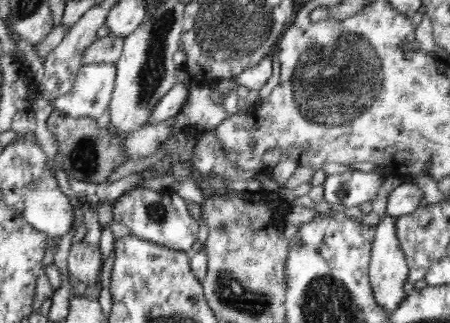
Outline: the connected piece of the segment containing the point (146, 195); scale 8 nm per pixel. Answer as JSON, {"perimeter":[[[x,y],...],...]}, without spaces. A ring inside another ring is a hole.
{"perimeter":[[[137,185],[115,202],[112,212],[112,220],[128,226],[130,234],[164,247],[191,254],[191,246],[198,240],[198,222],[190,215],[188,202],[172,192],[159,194]]]}

